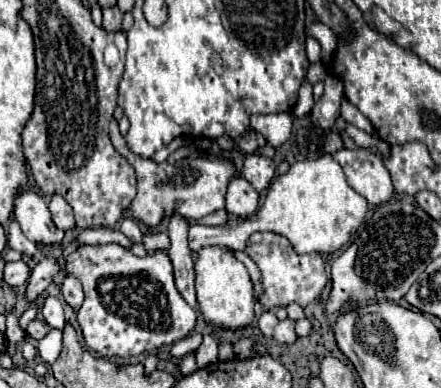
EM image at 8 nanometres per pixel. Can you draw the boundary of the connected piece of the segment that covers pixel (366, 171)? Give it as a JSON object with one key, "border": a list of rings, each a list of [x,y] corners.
{"border":[[[367,148],[339,150],[333,158],[341,164],[349,186],[367,198],[371,206],[379,206],[393,196],[391,178],[383,160]]]}

